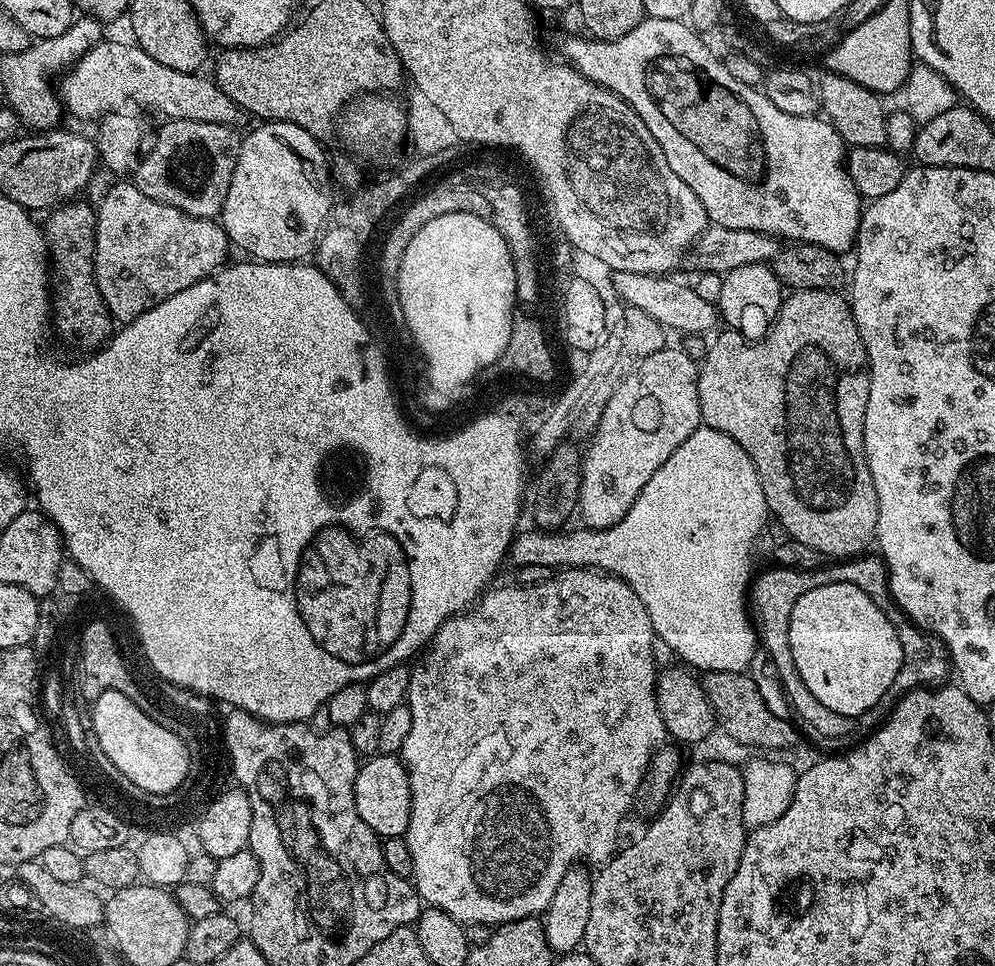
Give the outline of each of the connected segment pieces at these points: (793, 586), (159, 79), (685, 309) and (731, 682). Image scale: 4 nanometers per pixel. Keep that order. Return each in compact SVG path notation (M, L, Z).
M861 554L855 558L844 558L839 562L832 562L827 566L821 566L811 570L801 570L799 568L782 568L771 566L760 577L757 575L751 581L750 591L746 596L746 603L750 609L751 619L754 621L754 627L758 633L758 640L768 640L768 644L790 644L788 637L788 627L790 626L790 614L794 602L806 594L806 590L814 590L814 586L826 586L834 582L850 582L858 586L858 590L863 590L890 618L894 630L898 630L898 642L902 642L902 666L898 670L898 678L890 682L890 690L882 694L882 698L872 708L871 717L877 720L885 719L892 714L896 703L902 699L907 692L914 692L918 688L928 688L929 686L940 686L945 683L944 680L950 676L950 657L948 648L936 636L925 634L917 628L908 615L896 605L896 600L888 588L888 568L884 565L883 559L879 555Z
M118 41L95 43L80 60L59 77L58 95L67 115L77 116L80 120L99 121L101 118L121 111L120 104L137 104L140 108L153 108L161 112L161 117L170 120L189 120L190 122L214 122L236 126L242 117L242 110L216 84L215 79L204 77L204 74L170 70L170 66L162 66L162 62L154 62L150 54L137 48L135 43L119 44Z
M618 271L611 275L612 286L618 297L627 307L643 310L660 325L669 331L678 330L683 335L701 335L707 333L718 312L715 305L698 296L695 287L678 282L667 275L656 276L648 274L634 274L630 271Z
M712 671L707 672L701 677L701 684L703 686L704 692L707 694L707 700L711 703L712 710L715 713L717 717L717 721L719 724L719 727L723 728L723 730L726 732L727 736L732 738L736 743L742 745L742 746L750 746L752 748L756 747L760 750L782 750L784 748L788 748L792 745L794 745L798 740L798 734L794 730L793 726L784 718L780 716L776 716L773 712L773 710L768 707L768 704L759 688L759 686L756 684L755 680L750 678L749 673L746 672L734 672L734 671Z

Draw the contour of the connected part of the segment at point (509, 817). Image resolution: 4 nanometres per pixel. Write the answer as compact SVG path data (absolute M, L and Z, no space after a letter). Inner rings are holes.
M566 568L549 576L552 576L549 580L540 580L525 588L500 586L504 588L485 591L472 607L444 621L427 645L424 661L413 663L410 668L406 701L410 710L410 735L399 755L408 771L412 795L410 826L406 833L410 858L414 858L411 879L425 905L450 914L463 925L499 926L527 916L539 917L550 906L550 898L554 898L558 882L562 882L568 869L581 862L600 866L611 860L621 843L620 823L627 818L636 795L639 792L641 795L652 755L666 740L656 701L658 667L651 645L656 633L652 630L650 614L646 614L646 606L642 606L642 598L630 590L625 580L599 570Z

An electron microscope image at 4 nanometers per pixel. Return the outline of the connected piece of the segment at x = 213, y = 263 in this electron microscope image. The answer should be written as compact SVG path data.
M134 182L116 184L94 208L96 214L96 237L94 238L94 274L98 294L102 294L102 302L106 302L108 312L113 321L121 325L134 322L142 314L146 314L158 302L166 302L166 298L174 298L186 286L194 286L194 282L202 282L207 276L213 276L218 269L229 263L228 248L230 241L224 232L223 224L206 216L191 216L174 206L166 206L154 202L154 198L146 198L142 190Z

